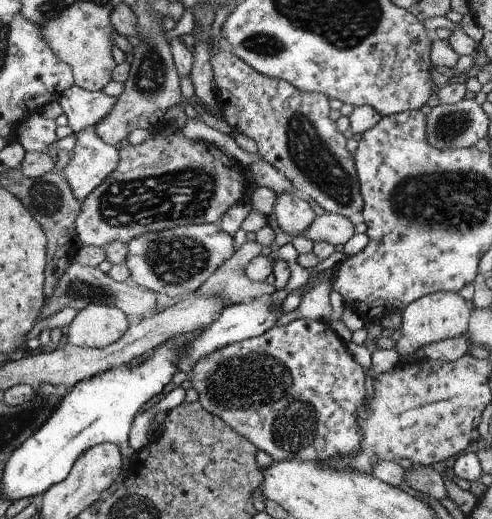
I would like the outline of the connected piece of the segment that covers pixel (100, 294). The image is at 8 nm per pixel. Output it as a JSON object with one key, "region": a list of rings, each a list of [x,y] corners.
{"region":[[[72,260],[64,270],[64,274],[56,281],[54,292],[45,298],[46,304],[41,308],[40,317],[47,317],[60,311],[66,306],[74,308],[74,310],[82,310],[90,304],[106,304],[106,306],[114,306],[119,308],[128,317],[129,321],[139,318],[148,318],[156,313],[156,293],[144,289],[143,287],[131,284],[129,280],[116,282],[102,272],[100,268],[81,266]]]}

